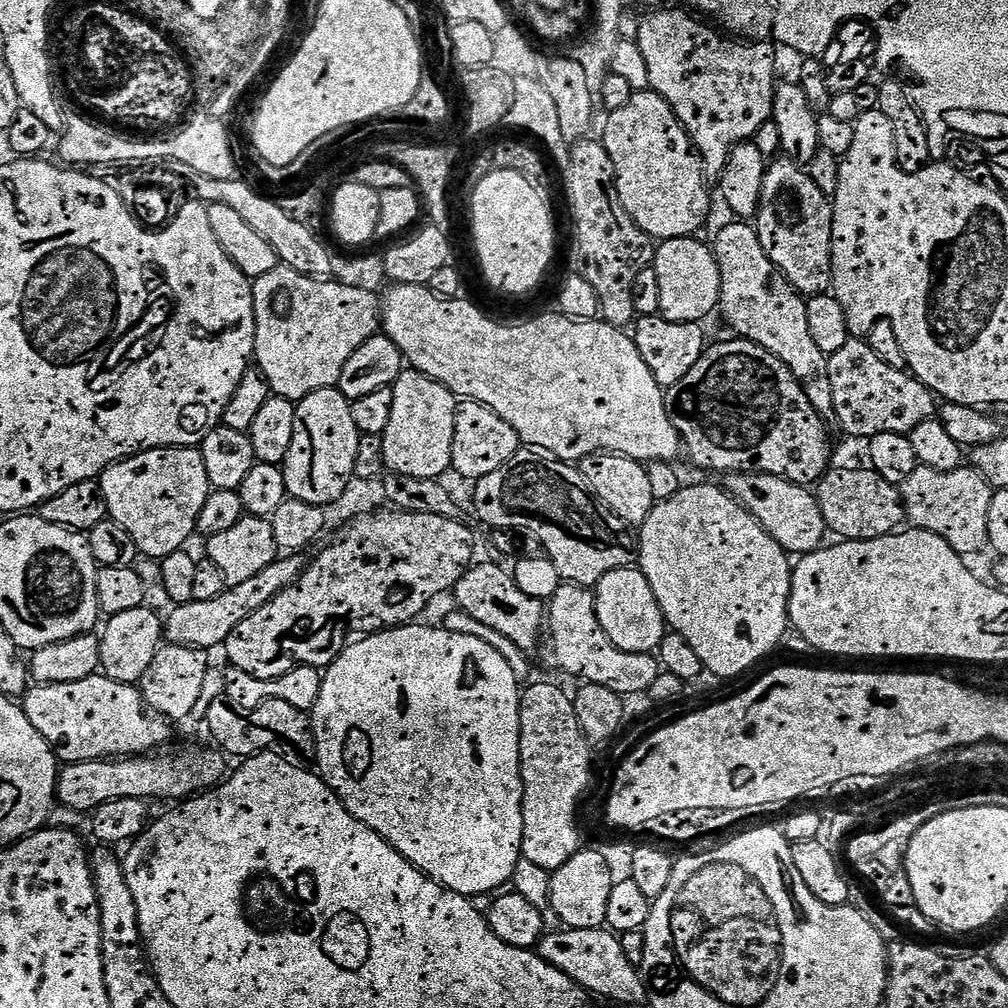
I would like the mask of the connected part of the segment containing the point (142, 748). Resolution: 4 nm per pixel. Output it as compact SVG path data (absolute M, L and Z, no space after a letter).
M97 674L82 678L82 682L62 682L29 687L22 700L26 718L46 738L46 742L64 762L78 760L106 760L155 753L172 736L173 725L148 707L143 694L135 684L114 682L109 676Z

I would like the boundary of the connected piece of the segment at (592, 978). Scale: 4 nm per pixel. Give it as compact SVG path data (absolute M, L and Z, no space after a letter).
M594 927L569 928L549 931L540 937L538 954L550 962L562 974L569 976L575 984L581 984L593 997L605 996L620 1004L644 1004L648 999L648 989L644 977L632 965L626 949L620 945L621 937L611 930Z

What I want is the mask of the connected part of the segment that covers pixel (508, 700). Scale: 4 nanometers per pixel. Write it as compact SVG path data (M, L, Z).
M413 622L395 628L385 628L383 632L373 632L365 635L363 638L353 639L351 643L340 651L340 657L328 665L327 668L323 669L322 675L324 681L322 682L322 694L318 694L318 702L312 707L310 713L314 738L316 739L315 767L318 769L319 775L323 776L329 786L336 791L336 797L343 802L346 810L350 810L350 814L354 814L354 818L358 818L358 822L370 826L370 830L374 830L390 846L394 846L398 850L398 854L402 854L408 859L418 871L426 873L431 880L438 881L444 888L449 888L469 898L477 898L476 896L484 896L487 892L493 891L492 893L495 893L497 890L503 889L511 881L515 866L517 866L522 857L520 850L522 846L522 798L524 797L522 774L520 773L520 693L522 686L515 680L514 673L509 663L506 662L506 658L498 650L493 648L493 646L473 636L454 634L450 630L443 628L443 626L427 628L426 625L420 623L424 622Z

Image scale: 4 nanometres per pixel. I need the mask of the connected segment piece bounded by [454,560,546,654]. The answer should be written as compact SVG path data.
M482 560L481 563L473 563L472 567L462 574L462 578L456 583L454 597L455 607L461 612L478 618L478 622L494 628L496 632L510 638L516 646L527 654L534 653L546 622L546 606L541 600L530 598L517 586L513 573L499 569L493 563Z

